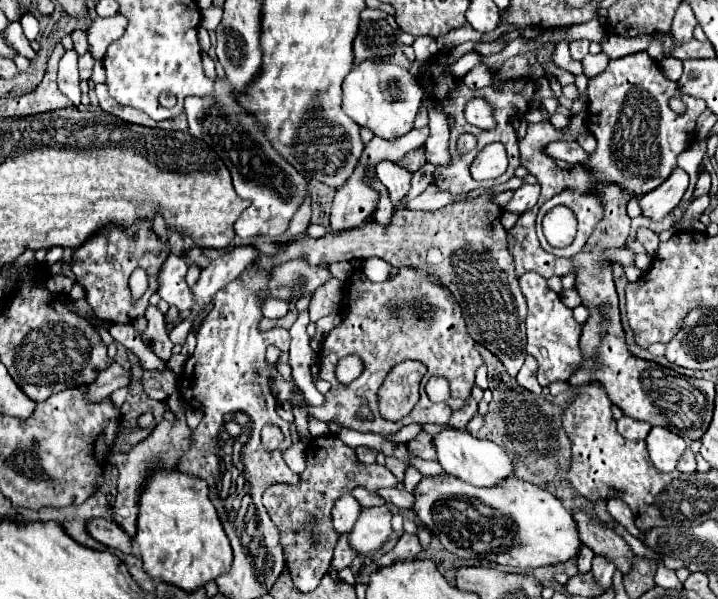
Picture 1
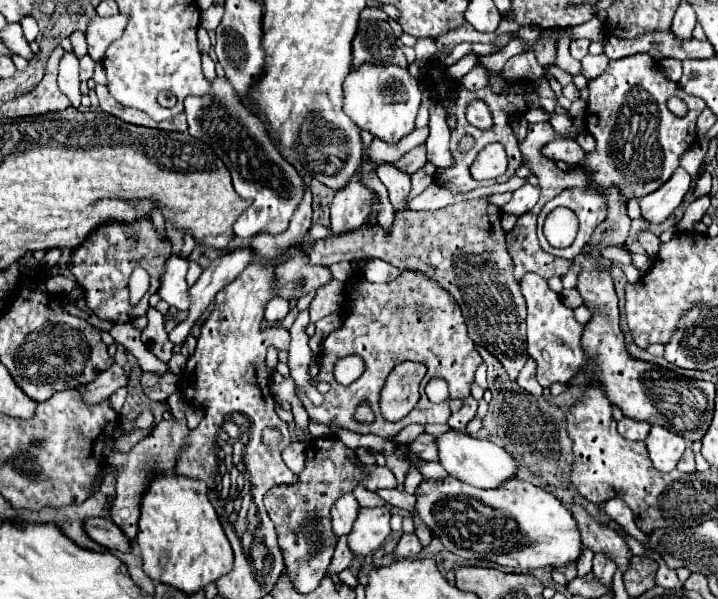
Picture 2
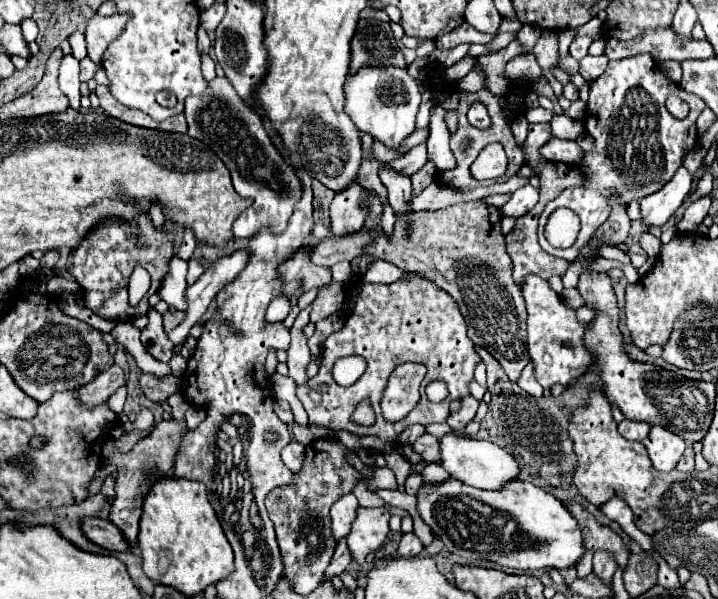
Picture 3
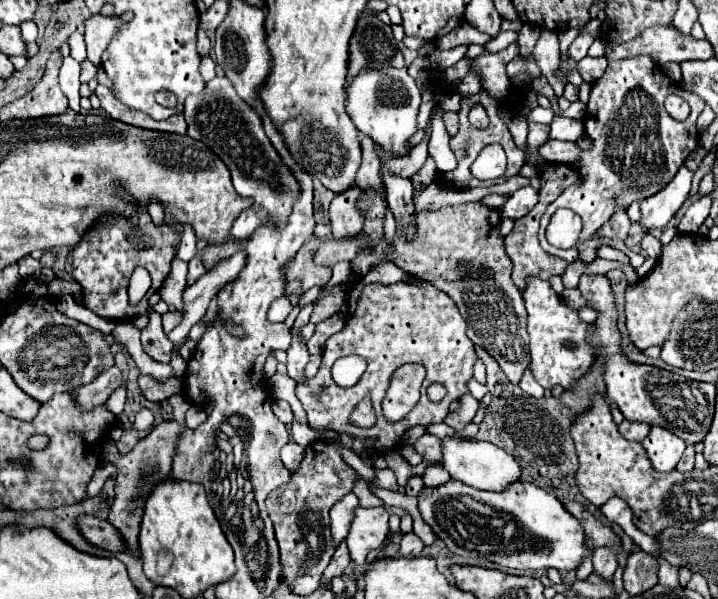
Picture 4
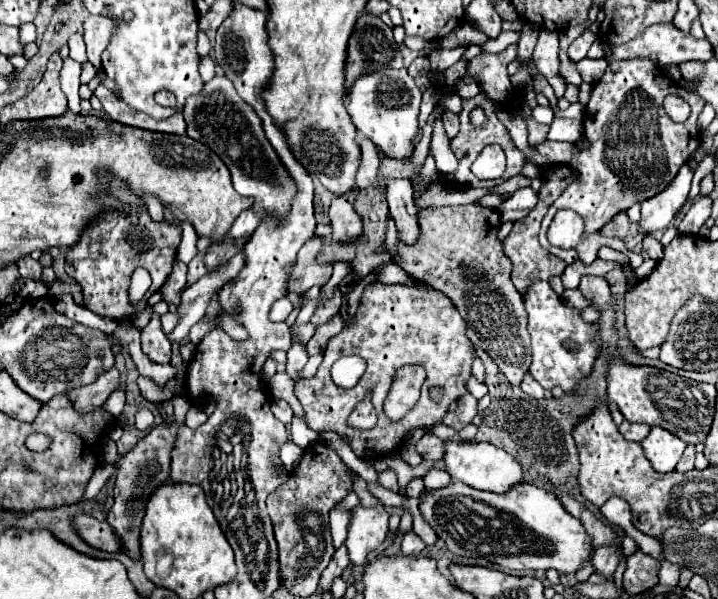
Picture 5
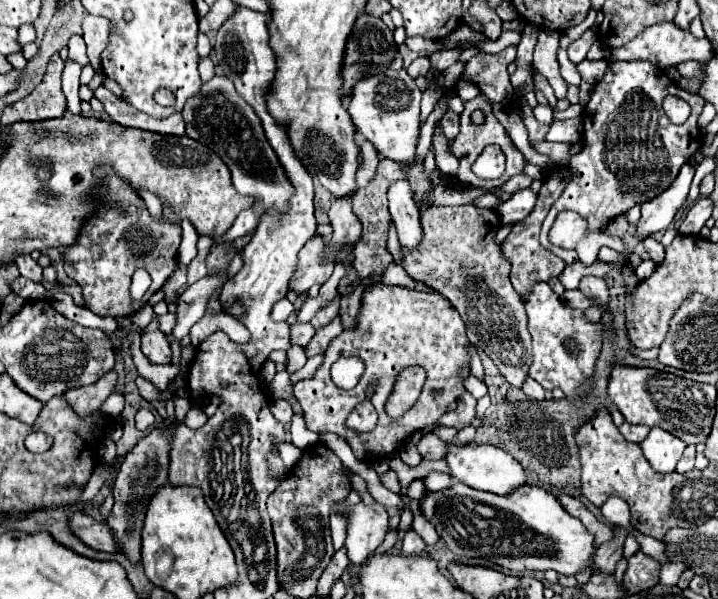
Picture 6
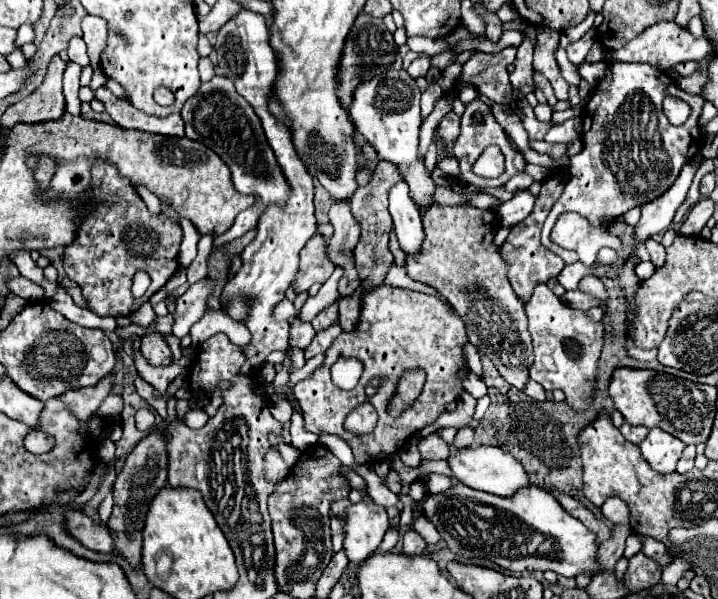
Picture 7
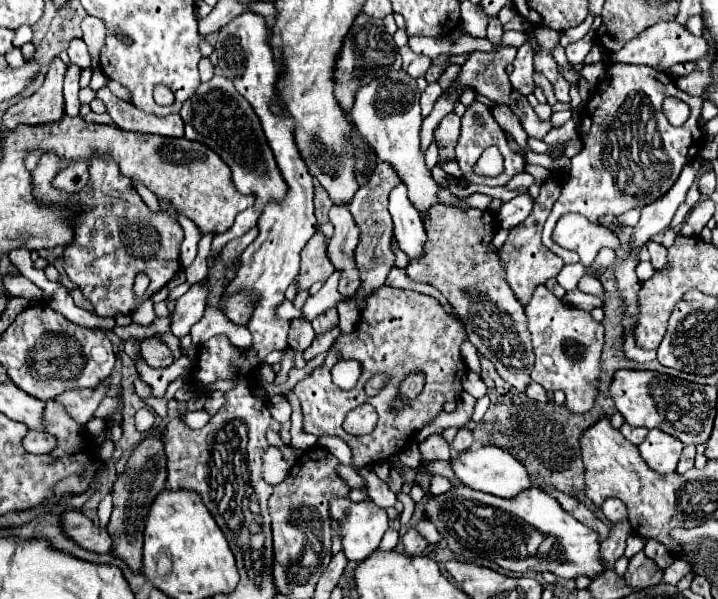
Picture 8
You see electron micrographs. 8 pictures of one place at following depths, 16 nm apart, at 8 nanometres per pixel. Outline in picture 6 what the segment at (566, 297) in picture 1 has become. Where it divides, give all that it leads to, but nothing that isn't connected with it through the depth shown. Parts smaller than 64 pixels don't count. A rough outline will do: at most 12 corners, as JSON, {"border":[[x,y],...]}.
{"border":[[566,290],[562,300],[568,306],[588,310],[594,300],[580,290]]}

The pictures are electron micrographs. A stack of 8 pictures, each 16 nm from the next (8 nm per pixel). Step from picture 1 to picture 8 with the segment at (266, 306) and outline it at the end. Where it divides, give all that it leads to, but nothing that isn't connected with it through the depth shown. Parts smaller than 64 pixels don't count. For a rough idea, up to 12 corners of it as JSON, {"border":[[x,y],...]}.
{"border":[[284,300],[276,309],[279,320],[301,319],[301,310]]}

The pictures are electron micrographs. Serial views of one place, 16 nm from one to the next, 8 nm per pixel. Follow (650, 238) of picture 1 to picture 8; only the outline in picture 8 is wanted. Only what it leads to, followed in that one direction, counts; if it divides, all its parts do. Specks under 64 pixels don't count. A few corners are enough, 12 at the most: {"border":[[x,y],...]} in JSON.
{"border":[[648,242],[654,272],[668,268],[668,250]]}

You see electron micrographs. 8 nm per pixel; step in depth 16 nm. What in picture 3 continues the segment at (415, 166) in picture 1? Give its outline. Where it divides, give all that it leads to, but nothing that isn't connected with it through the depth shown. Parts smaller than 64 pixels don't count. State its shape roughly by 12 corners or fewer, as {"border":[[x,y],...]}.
{"border":[[424,141],[400,158],[384,166],[406,176],[424,166],[427,146]]}

